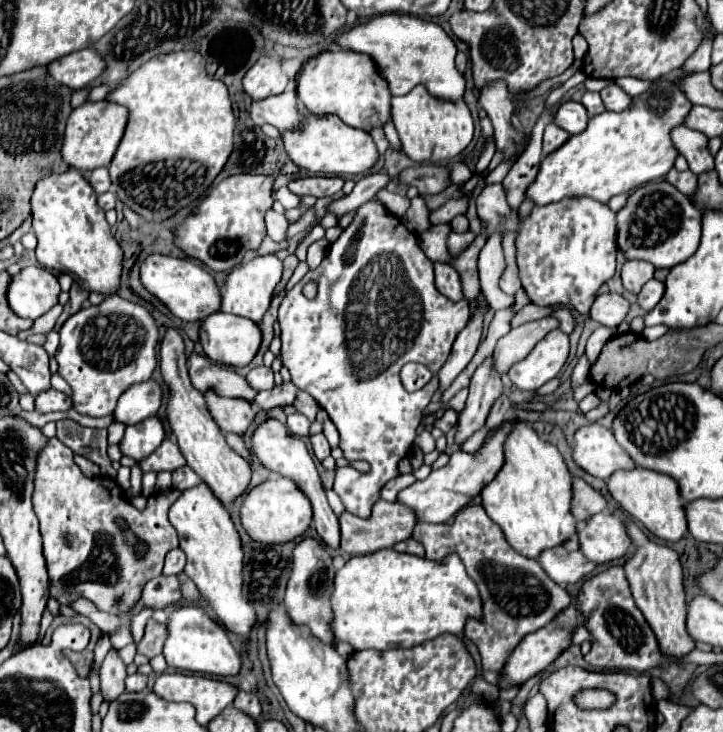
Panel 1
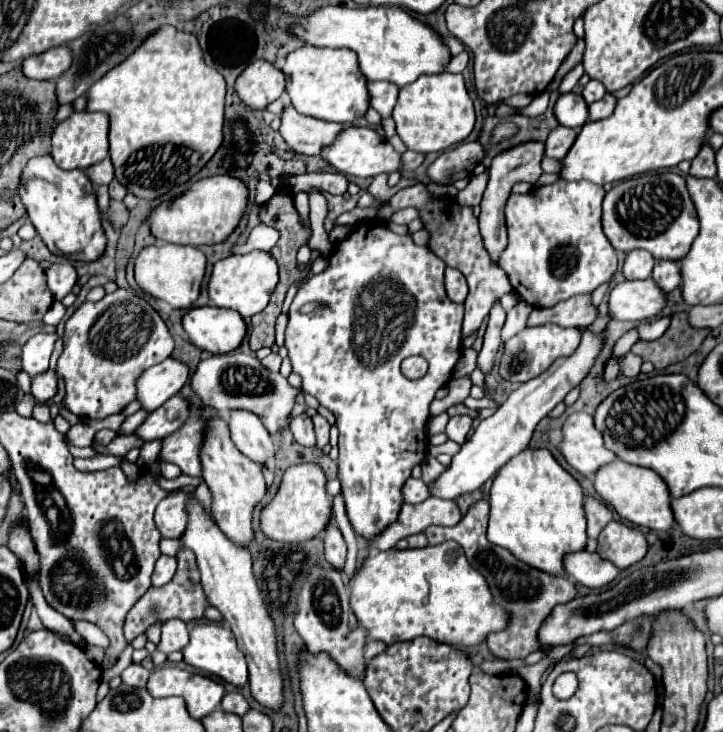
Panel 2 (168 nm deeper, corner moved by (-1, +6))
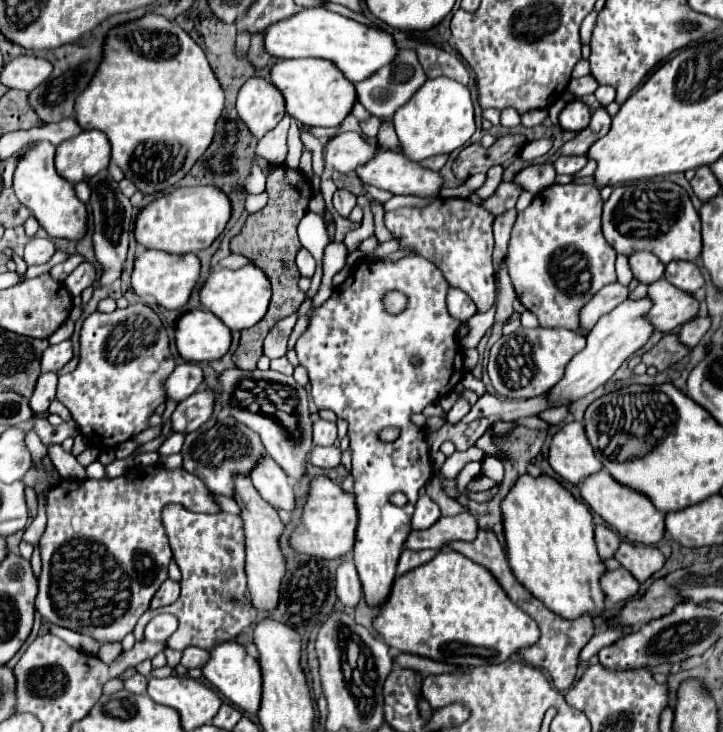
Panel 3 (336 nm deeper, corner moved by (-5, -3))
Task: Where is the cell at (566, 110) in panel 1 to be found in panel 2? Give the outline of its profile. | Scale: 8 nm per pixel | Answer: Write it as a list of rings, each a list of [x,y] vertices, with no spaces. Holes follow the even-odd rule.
[[[564,93],[554,105],[554,115],[560,125],[580,129],[588,121],[588,105],[582,95]]]

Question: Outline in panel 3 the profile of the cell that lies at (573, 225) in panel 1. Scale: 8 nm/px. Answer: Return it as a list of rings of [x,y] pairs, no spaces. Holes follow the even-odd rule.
[[[552,184],[540,194],[536,194],[532,204],[524,212],[518,212],[504,260],[506,260],[508,276],[516,288],[518,300],[532,314],[538,316],[540,326],[568,328],[582,336],[590,332],[590,330],[582,330],[580,326],[580,318],[578,318],[580,310],[592,300],[592,296],[600,288],[616,282],[616,270],[614,270],[616,252],[602,236],[600,214],[602,214],[602,198],[600,198],[600,190],[594,184]]]

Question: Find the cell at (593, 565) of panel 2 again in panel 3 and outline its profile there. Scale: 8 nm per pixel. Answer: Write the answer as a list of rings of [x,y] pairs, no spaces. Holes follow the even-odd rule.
[[[618,568],[618,570],[610,570],[608,574],[604,574],[602,582],[602,590],[606,594],[606,598],[610,602],[628,602],[636,596],[640,584],[638,580],[626,572],[626,568]]]

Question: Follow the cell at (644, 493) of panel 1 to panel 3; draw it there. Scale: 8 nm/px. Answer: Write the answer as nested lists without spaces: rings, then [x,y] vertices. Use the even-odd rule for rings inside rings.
[[[596,472],[580,482],[580,498],[584,504],[588,504],[610,528],[614,528],[622,538],[634,544],[656,544],[664,536],[664,514],[654,508],[652,502],[648,502],[646,496],[614,482],[610,474]]]

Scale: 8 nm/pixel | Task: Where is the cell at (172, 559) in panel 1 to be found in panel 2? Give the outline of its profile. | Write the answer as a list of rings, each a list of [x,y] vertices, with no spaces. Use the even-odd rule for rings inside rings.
[[[162,555],[162,557],[156,561],[154,573],[152,573],[152,583],[154,583],[156,587],[158,587],[158,585],[164,585],[164,583],[168,583],[168,581],[174,577],[176,563],[178,563],[178,559],[176,559],[176,557]]]

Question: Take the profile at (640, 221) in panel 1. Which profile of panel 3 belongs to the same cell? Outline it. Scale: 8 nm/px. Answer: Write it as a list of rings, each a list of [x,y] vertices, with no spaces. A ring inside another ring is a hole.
[[[638,180],[632,184],[614,186],[612,196],[604,202],[602,232],[618,254],[630,256],[636,250],[648,250],[664,264],[672,260],[692,262],[702,252],[700,218],[686,190],[668,180]]]

